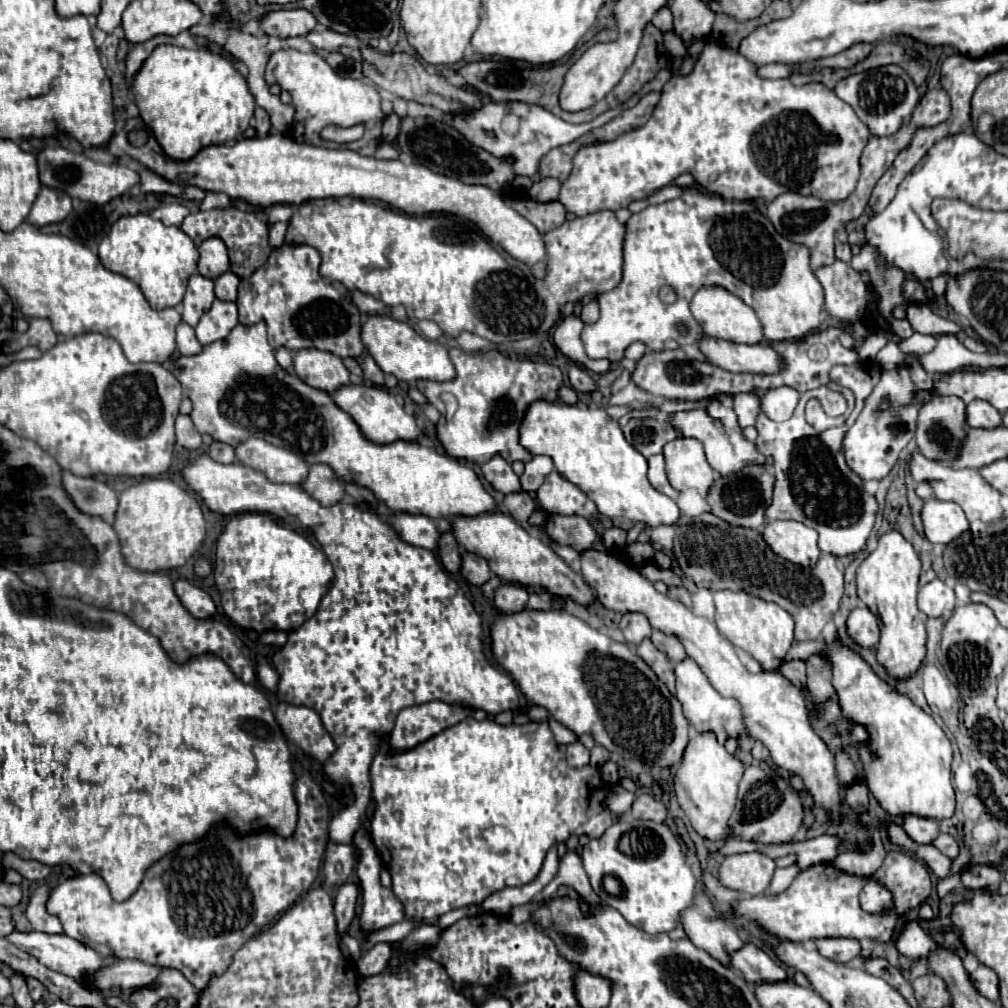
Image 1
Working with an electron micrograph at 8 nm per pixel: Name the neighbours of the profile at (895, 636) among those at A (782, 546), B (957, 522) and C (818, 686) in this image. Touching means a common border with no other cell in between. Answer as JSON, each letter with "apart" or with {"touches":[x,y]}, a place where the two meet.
{"A":"apart","B":"apart","C":"apart"}

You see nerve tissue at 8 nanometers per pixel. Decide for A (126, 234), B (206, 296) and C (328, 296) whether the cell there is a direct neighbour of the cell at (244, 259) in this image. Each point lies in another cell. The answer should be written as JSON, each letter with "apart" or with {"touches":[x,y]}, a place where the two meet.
{"A":{"touches":[188,236]},"B":"apart","C":{"touches":[257,267]}}

